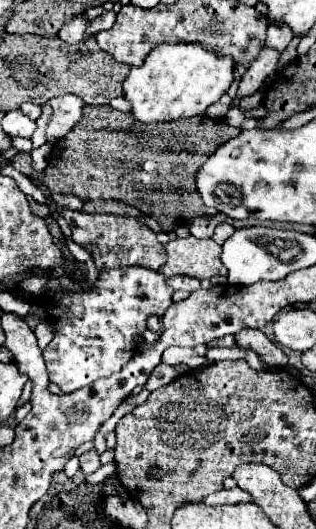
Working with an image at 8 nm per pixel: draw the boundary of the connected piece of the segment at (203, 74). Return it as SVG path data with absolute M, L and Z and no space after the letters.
M161 44L153 48L141 66L133 66L123 82L125 98L133 104L133 116L141 122L171 122L203 116L233 82L233 58L217 56L201 44Z

